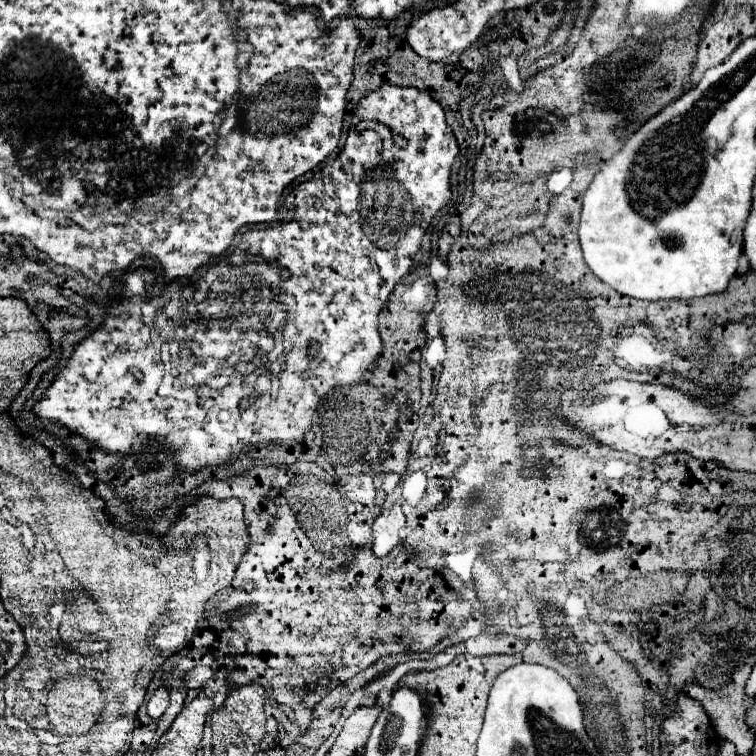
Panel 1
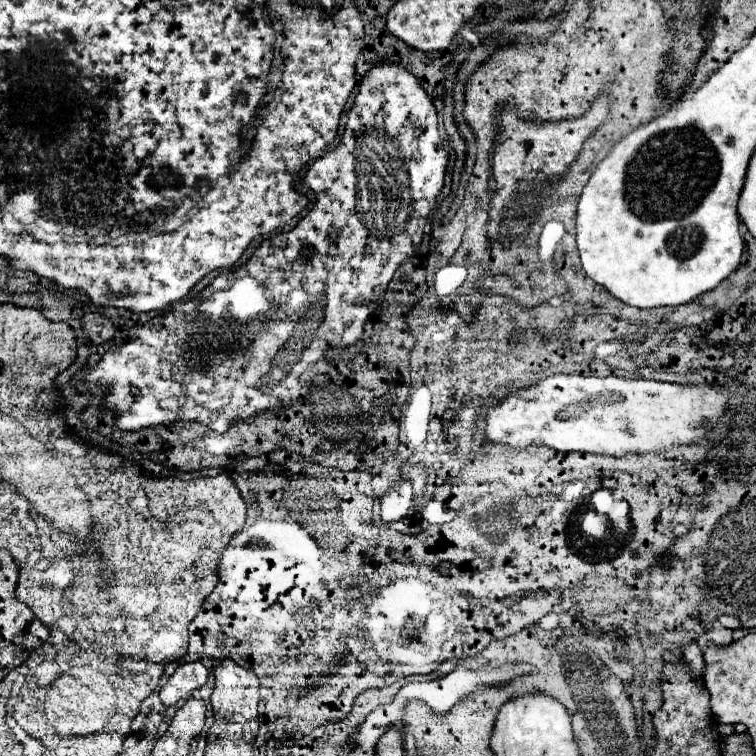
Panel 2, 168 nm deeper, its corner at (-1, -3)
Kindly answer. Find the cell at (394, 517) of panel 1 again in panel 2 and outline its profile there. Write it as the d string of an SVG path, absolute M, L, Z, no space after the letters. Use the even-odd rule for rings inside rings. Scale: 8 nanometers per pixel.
M408 482L404 484L398 484L396 488L388 490L386 494L382 494L382 520L386 524L392 524L392 522L398 522L402 518L408 516L408 508L412 504L412 488Z

